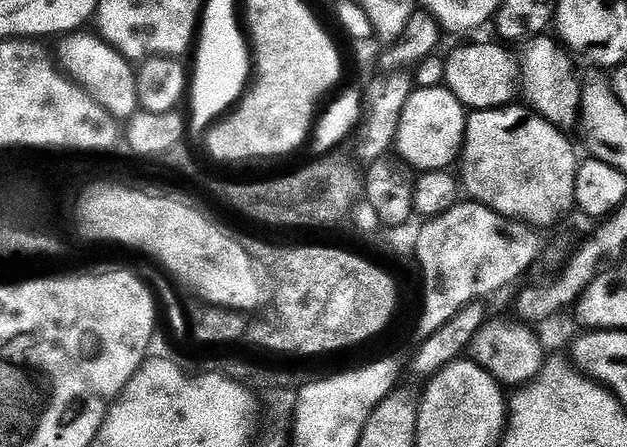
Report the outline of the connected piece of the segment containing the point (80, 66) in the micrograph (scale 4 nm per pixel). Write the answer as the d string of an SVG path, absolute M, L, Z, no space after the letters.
M71 32L61 39L60 66L105 108L115 120L130 120L140 110L138 105L138 75L130 59L117 48L109 46L97 33Z

